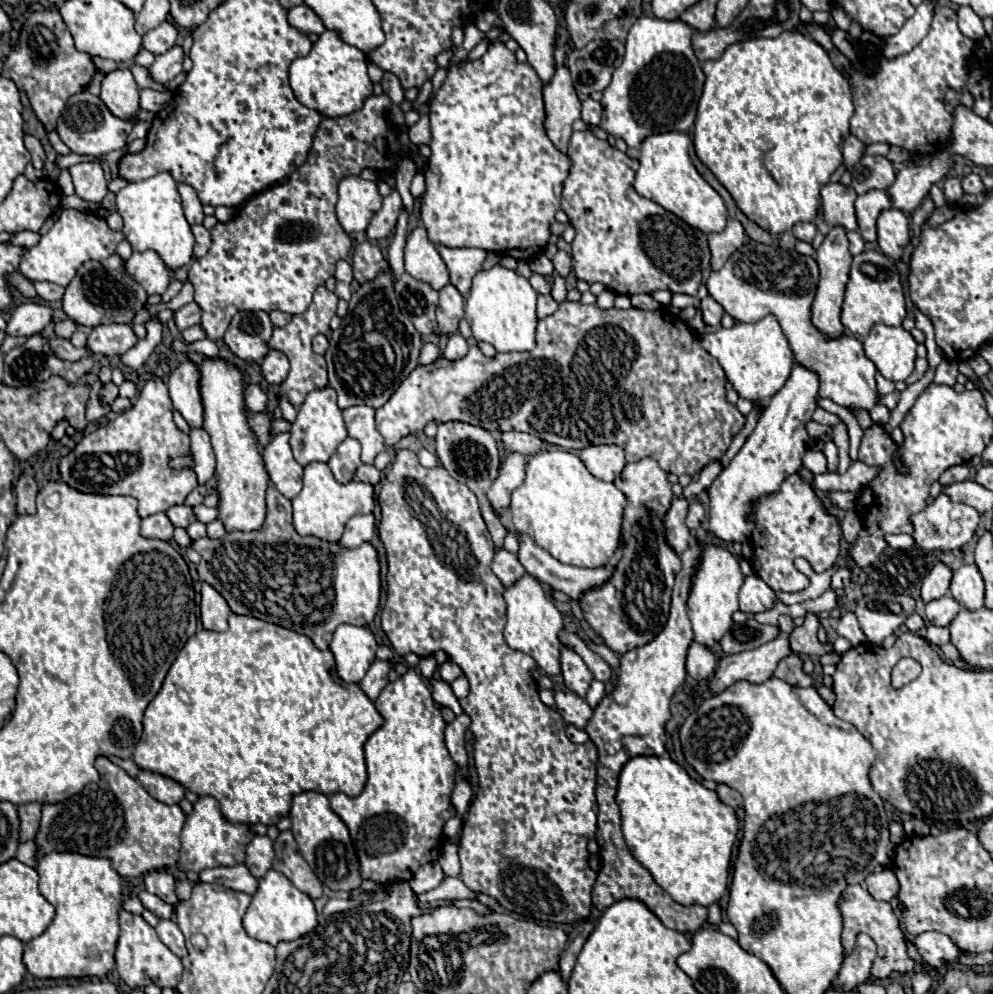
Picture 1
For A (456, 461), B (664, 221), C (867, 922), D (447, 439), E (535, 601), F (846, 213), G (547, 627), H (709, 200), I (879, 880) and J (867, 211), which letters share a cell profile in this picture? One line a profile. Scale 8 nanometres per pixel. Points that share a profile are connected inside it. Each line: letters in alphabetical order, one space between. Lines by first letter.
A D
B
C
E G
F
H
I
J

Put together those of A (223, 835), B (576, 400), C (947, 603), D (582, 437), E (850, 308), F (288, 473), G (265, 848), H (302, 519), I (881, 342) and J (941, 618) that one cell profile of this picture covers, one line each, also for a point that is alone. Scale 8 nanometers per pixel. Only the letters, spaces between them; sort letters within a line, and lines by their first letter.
A
B D
C J
E
F
G
H
I

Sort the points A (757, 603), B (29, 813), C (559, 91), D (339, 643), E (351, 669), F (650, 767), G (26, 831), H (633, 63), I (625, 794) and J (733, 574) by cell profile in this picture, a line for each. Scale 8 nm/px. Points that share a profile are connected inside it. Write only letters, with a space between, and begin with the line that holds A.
A
B G
C
D E
F I
H
J

